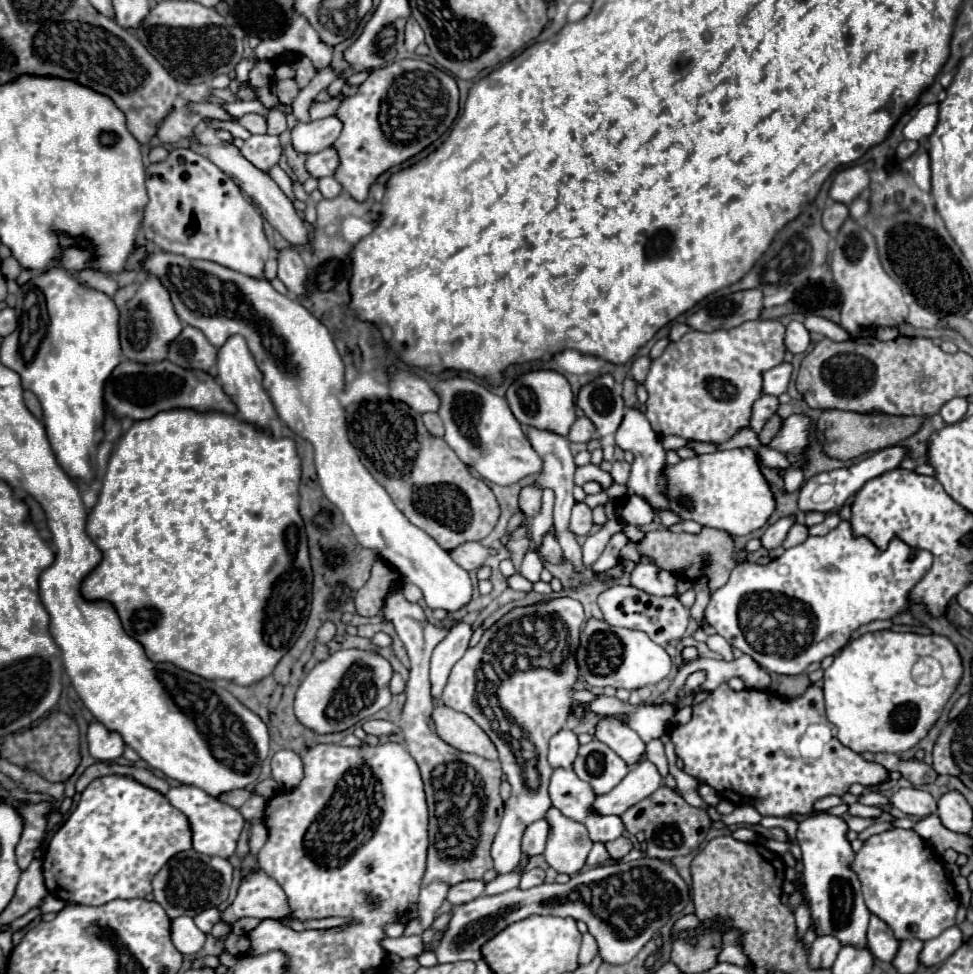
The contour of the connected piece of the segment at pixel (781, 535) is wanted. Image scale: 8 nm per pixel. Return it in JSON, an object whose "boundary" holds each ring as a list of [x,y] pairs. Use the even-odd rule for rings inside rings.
{"boundary":[[[786,515],[782,519],[778,519],[774,525],[770,525],[766,529],[766,533],[762,535],[762,545],[766,549],[776,549],[782,545],[782,541],[786,539],[790,527],[796,523],[796,515]]]}

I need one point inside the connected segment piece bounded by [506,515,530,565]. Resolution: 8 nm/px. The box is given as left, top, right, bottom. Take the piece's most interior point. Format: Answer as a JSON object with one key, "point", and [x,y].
{"point":[518,545]}

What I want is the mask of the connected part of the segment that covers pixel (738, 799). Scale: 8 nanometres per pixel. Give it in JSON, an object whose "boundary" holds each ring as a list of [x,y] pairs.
{"boundary":[[[722,683],[722,687],[714,689],[704,703],[694,707],[690,723],[672,729],[672,743],[676,745],[676,755],[684,761],[684,773],[700,781],[706,781],[722,797],[730,799],[736,805],[746,803],[756,807],[762,815],[776,815],[776,817],[786,817],[790,813],[806,815],[812,811],[816,799],[822,799],[826,795],[844,795],[848,793],[848,787],[852,783],[876,785],[888,777],[888,771],[882,765],[864,761],[858,753],[844,747],[836,737],[828,741],[826,751],[818,759],[802,757],[798,743],[810,723],[826,723],[824,695],[822,689],[816,685],[812,685],[804,695],[780,699],[768,691],[758,689],[732,691],[726,683]]]}

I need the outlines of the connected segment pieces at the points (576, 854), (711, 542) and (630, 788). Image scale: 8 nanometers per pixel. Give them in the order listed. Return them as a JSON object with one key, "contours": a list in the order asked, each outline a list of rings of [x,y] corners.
{"contours":[[[[550,807],[544,815],[550,825],[544,857],[552,869],[558,873],[574,875],[586,865],[586,855],[590,853],[592,841],[582,823],[562,815],[556,807]]],[[[702,527],[702,531],[698,535],[670,533],[668,529],[648,531],[636,543],[636,549],[642,557],[648,557],[654,565],[674,573],[680,579],[686,579],[686,581],[694,583],[694,581],[706,577],[710,593],[720,589],[726,583],[730,571],[738,565],[738,561],[734,559],[734,539],[732,539],[732,535],[728,531],[710,529],[710,527]]],[[[644,759],[640,765],[632,767],[628,775],[606,795],[596,797],[594,809],[602,815],[622,815],[634,803],[650,797],[662,785],[662,775],[656,765]]]]}

